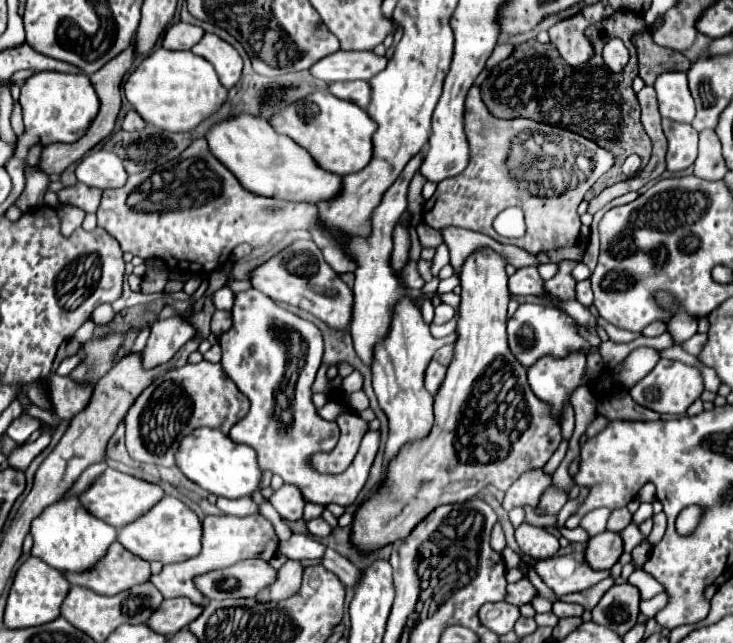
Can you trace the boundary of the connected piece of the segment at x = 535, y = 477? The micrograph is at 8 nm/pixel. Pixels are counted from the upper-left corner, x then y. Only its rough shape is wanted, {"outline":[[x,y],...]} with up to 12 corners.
{"outline":[[527,471],[507,489],[503,507],[535,507],[551,479]]}

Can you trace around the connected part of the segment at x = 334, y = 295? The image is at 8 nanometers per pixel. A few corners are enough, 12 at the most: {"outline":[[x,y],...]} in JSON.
{"outline":[[311,239],[249,273],[253,287],[329,327],[347,327],[351,289]]}

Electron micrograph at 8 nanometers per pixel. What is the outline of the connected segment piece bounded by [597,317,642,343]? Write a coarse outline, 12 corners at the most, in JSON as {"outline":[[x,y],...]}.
{"outline":[[602,317],[597,322],[605,329],[609,339],[628,343],[642,336],[619,329]]}

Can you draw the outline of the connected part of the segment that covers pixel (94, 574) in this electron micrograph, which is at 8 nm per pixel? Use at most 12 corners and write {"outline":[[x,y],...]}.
{"outline":[[117,541],[87,573],[65,573],[71,585],[117,595],[147,583],[149,563]]}

